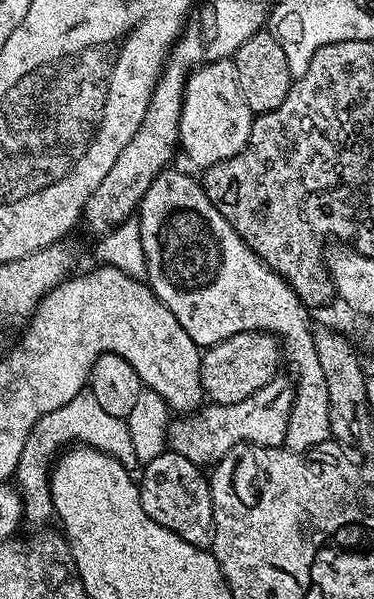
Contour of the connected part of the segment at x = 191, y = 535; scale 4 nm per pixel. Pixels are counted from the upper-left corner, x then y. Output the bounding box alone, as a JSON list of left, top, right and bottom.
[138,451,214,549]

